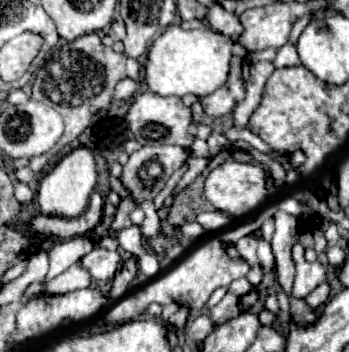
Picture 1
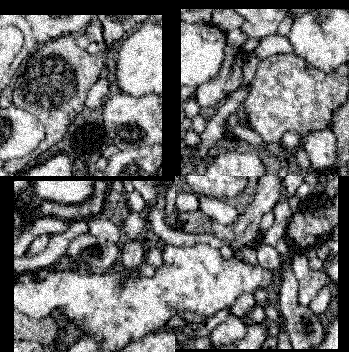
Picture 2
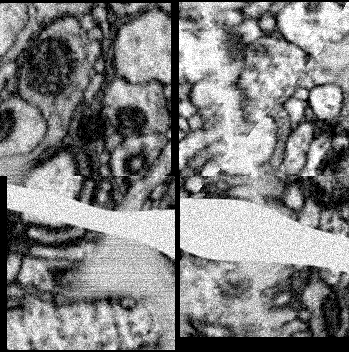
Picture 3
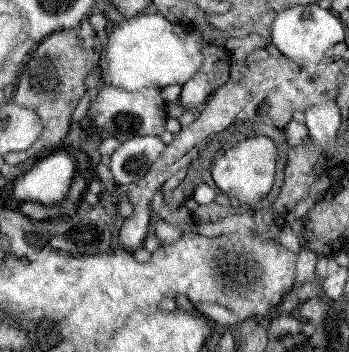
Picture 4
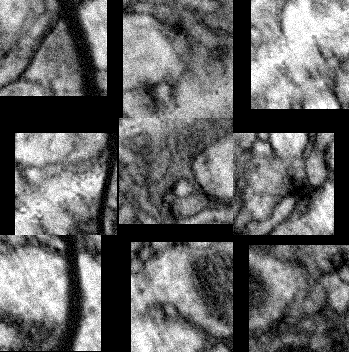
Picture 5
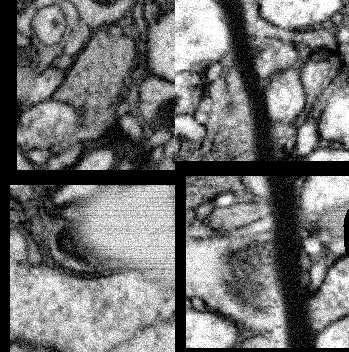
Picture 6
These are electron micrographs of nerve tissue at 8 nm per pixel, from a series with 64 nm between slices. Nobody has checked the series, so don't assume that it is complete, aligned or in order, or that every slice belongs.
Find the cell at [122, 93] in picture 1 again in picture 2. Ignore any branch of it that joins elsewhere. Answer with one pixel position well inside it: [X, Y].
[95, 98]

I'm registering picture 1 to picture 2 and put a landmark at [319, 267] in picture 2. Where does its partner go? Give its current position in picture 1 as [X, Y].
[319, 256]

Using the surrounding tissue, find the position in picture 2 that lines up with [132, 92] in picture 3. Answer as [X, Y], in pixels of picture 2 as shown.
[128, 106]

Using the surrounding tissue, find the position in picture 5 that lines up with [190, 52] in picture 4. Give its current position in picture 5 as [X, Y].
[179, 50]

